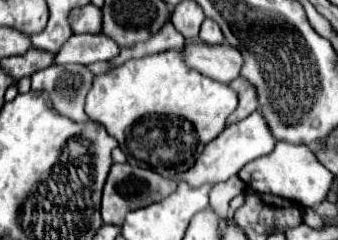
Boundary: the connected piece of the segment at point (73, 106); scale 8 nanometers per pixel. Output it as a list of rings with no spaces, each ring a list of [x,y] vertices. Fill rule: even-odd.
[[[51,64],[49,68],[31,76],[31,90],[47,92],[53,102],[53,108],[69,120],[87,122],[89,116],[85,114],[83,106],[93,78],[95,74],[89,72],[89,68],[83,64]]]

